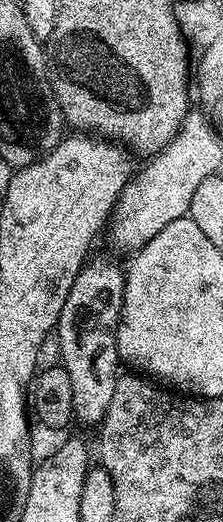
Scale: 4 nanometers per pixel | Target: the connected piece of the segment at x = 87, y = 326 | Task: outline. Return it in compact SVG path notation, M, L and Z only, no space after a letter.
M93 257L91 260L84 263L84 267L78 272L78 276L74 280L74 288L70 288L70 296L66 296L66 304L62 304L62 312L60 313L60 319L56 325L54 331L54 342L60 345L60 358L59 361L66 368L66 372L70 372L70 385L74 387L74 408L72 413L74 415L75 421L80 422L93 422L93 424L99 424L104 420L104 413L106 408L110 404L110 400L114 396L114 384L118 377L118 369L121 365L120 354L116 351L116 329L120 323L120 309L124 303L124 276L125 271L122 266L119 266L116 262L111 262L108 258L96 258Z

